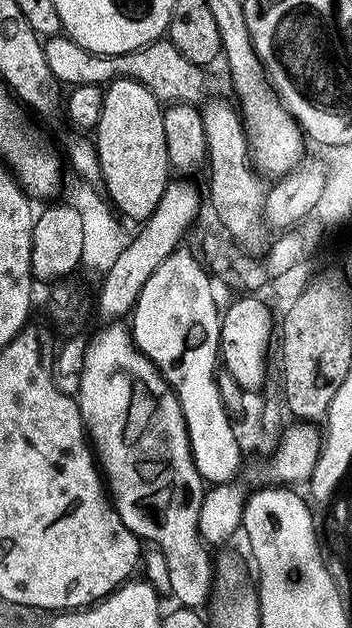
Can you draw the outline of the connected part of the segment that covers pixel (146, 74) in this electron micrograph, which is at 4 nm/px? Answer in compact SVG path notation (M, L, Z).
M68 36L46 37L43 45L47 56L47 64L51 68L51 72L56 76L58 82L69 88L74 86L104 87L116 78L133 78L139 84L145 85L162 104L201 104L211 94L211 91L209 91L209 78L205 75L208 73L202 67L191 64L191 60L187 60L187 56L183 56L183 52L179 52L179 48L175 48L175 44L165 36L158 38L157 41L147 44L143 48L132 50L126 54L96 54L79 44L75 44L75 40L71 40Z

